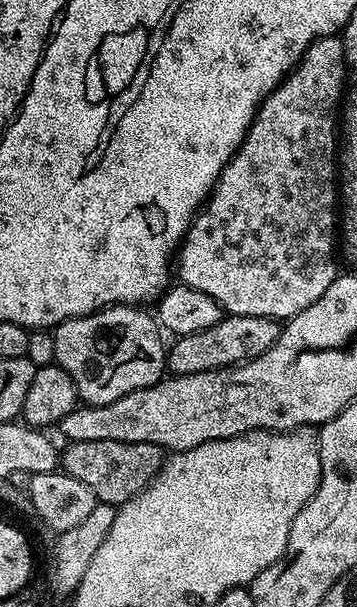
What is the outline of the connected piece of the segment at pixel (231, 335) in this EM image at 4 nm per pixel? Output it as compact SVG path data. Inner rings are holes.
M226 316L212 325L207 331L192 333L186 337L177 337L174 345L167 349L167 365L173 373L182 377L193 373L211 373L222 367L236 367L246 361L263 355L277 341L282 326L267 317Z

